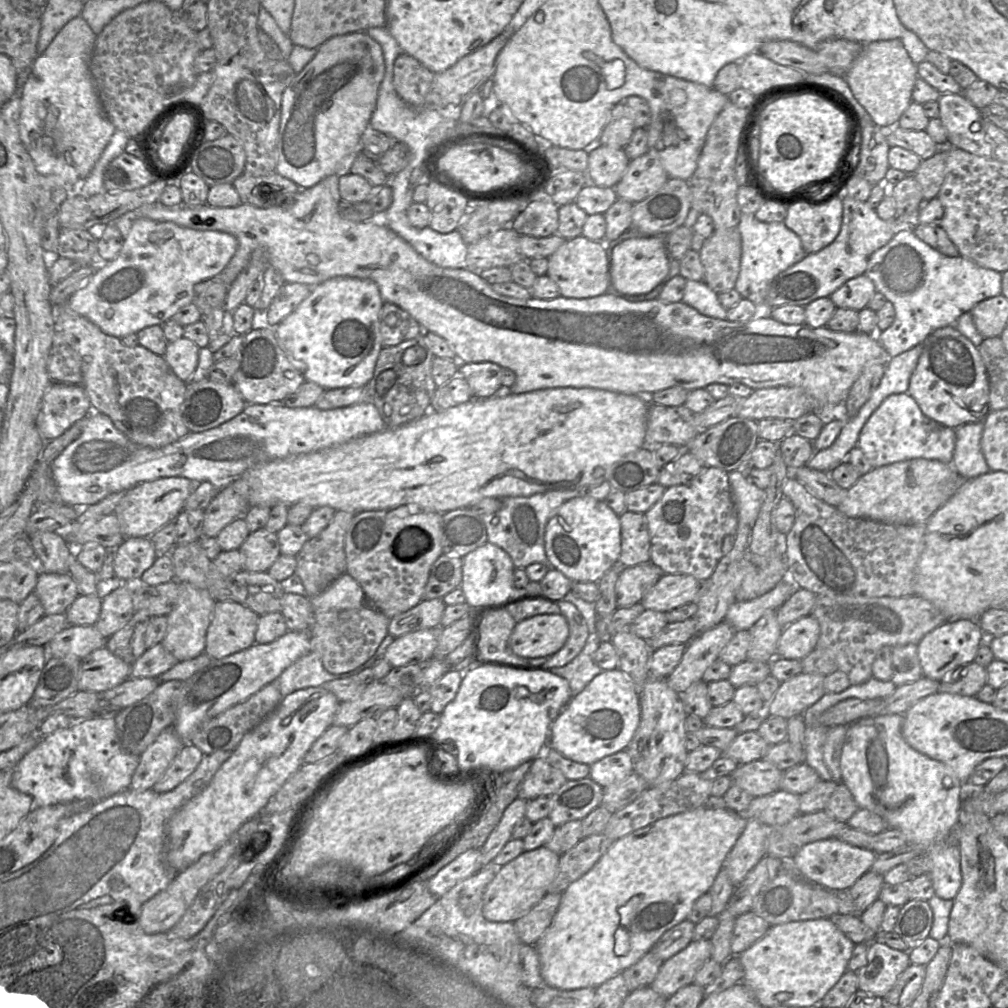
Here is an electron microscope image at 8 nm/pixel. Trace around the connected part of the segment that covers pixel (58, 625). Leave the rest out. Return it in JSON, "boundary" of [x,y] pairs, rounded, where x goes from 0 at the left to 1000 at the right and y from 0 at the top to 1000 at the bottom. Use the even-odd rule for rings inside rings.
{"boundary":[[[64,608],[44,610],[29,623],[17,628],[11,639],[45,641],[66,621]]]}

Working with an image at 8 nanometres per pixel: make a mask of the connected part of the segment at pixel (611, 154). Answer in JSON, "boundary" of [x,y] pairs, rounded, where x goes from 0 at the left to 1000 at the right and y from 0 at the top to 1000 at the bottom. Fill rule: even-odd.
{"boundary":[[[595,144],[583,153],[584,181],[609,187],[622,169],[625,158],[619,148]]]}

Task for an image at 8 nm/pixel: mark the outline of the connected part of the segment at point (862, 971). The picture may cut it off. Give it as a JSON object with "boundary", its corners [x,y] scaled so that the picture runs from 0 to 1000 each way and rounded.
{"boundary":[[[865,934],[861,937],[859,956],[848,964],[851,982],[876,990],[902,957],[901,944]]]}

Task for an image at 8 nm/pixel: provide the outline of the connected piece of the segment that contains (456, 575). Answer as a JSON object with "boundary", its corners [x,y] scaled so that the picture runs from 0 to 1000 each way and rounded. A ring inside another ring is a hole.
{"boundary":[[[438,550],[429,561],[421,583],[421,594],[439,593],[458,577],[459,553]]]}

